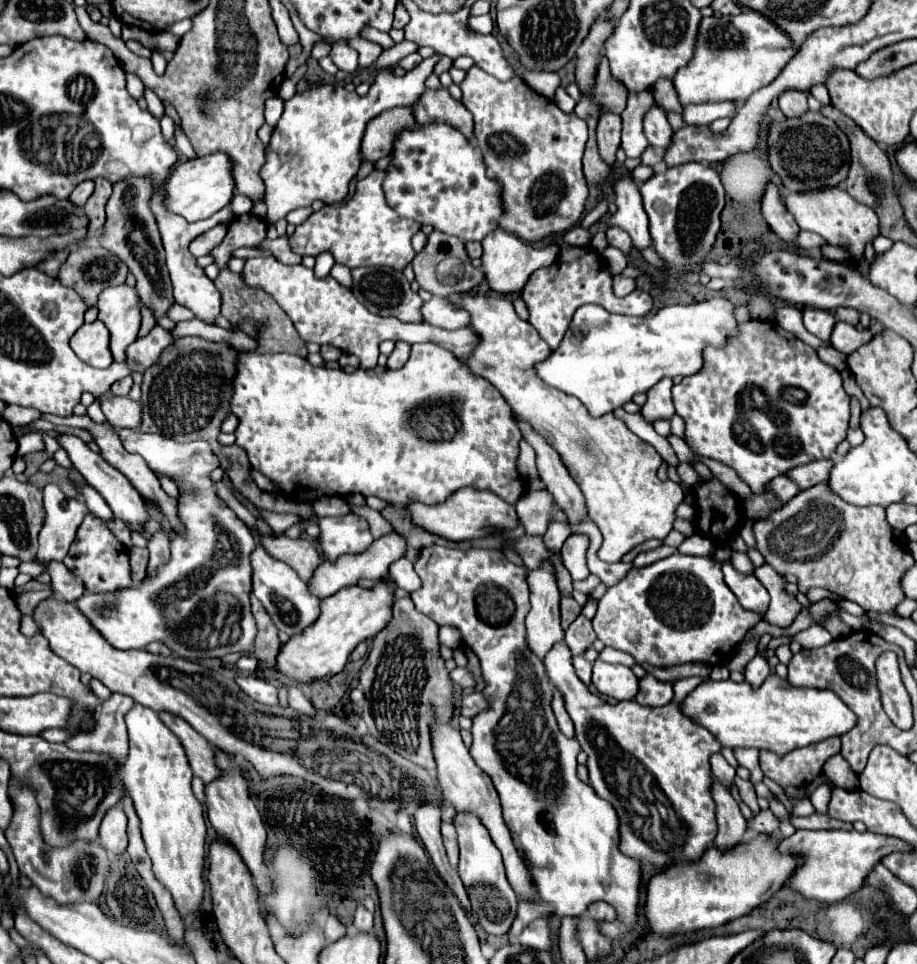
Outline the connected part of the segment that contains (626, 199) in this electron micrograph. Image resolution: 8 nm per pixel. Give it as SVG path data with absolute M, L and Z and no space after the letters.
M622 177L614 183L616 191L616 207L618 211L610 217L606 223L593 224L590 227L592 237L596 231L606 231L608 227L616 225L628 231L632 237L632 247L638 251L644 251L652 245L650 233L648 233L648 215L642 207L642 197L636 187L636 183L630 177Z

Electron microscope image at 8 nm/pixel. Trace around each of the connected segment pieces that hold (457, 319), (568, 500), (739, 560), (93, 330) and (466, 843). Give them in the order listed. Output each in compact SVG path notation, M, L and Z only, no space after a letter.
M432 297L422 305L424 321L442 329L464 329L470 327L470 313L464 307L454 305L448 297Z
M514 417L524 441L536 451L536 467L540 479L546 483L546 489L554 495L556 503L568 513L572 521L580 521L588 511L586 511L586 501L584 495L580 493L578 485L572 481L568 469L564 469L564 463L560 461L558 453L540 437L538 433L532 433L524 421L518 421Z
M734 553L732 555L732 565L734 565L734 569L738 569L740 573L754 573L754 565L752 565L752 561L748 559L748 555L744 555L744 553Z
M102 321L84 323L70 339L70 347L82 361L92 367L104 369L112 363L112 355L108 349L108 329L102 325Z
M456 813L454 825L456 825L458 849L460 849L458 873L464 883L464 889L468 891L468 897L472 903L472 913L474 913L478 925L488 935L504 935L504 933L508 933L508 929L516 917L518 899L516 899L514 889L508 883L504 863L502 863L502 853L496 849L496 845L492 845L492 839L488 837L488 829L484 829L484 825L480 825L480 819L474 813Z

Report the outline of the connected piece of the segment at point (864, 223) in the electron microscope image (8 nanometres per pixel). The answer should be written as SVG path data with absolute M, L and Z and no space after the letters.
M822 189L822 191L810 191L810 193L790 193L786 197L788 211L794 215L796 223L804 231L818 233L820 237L826 239L828 245L836 245L848 251L850 259L860 261L864 257L866 245L880 235L880 221L876 213L864 205L858 203L854 197L850 197L842 189Z

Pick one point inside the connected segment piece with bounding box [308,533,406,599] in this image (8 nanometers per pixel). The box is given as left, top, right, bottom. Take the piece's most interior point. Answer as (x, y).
(330, 576)

